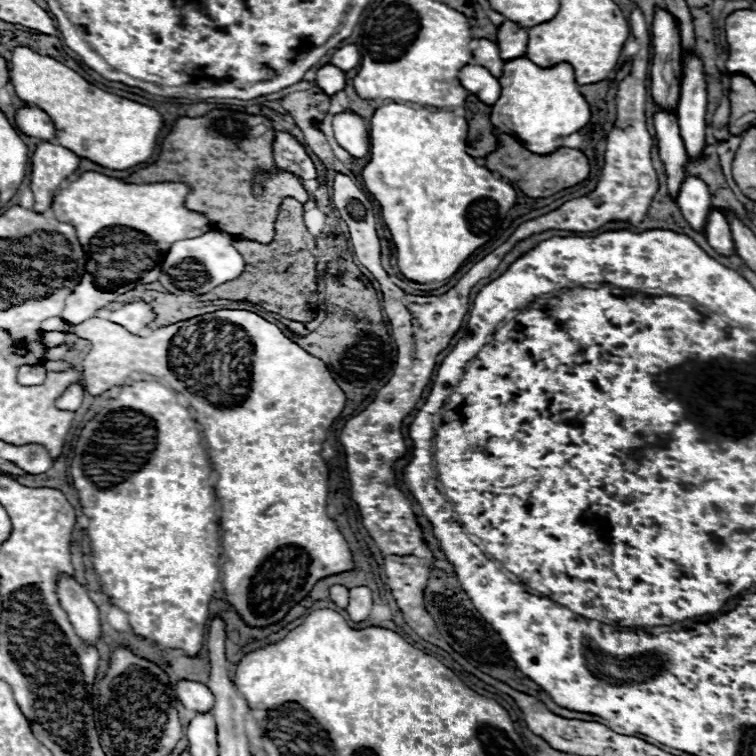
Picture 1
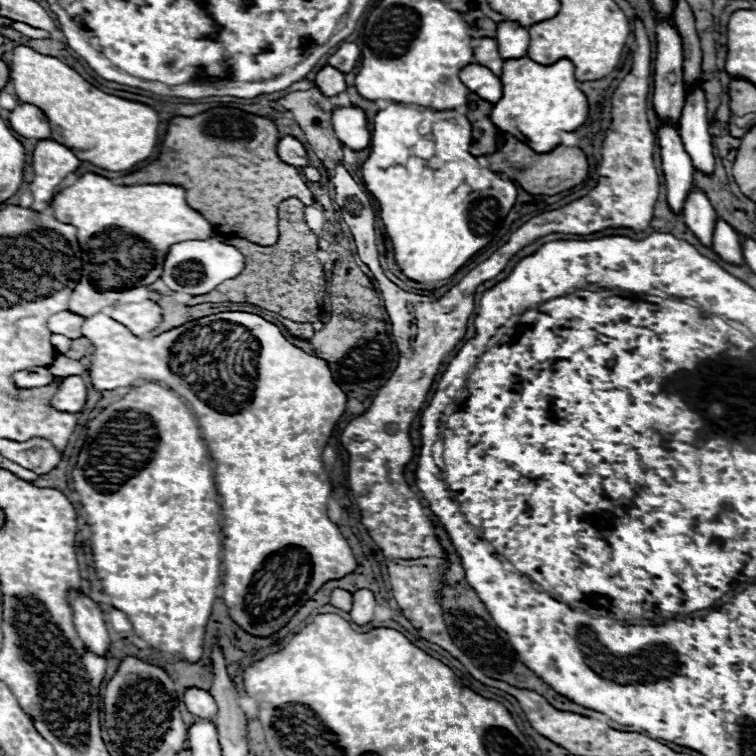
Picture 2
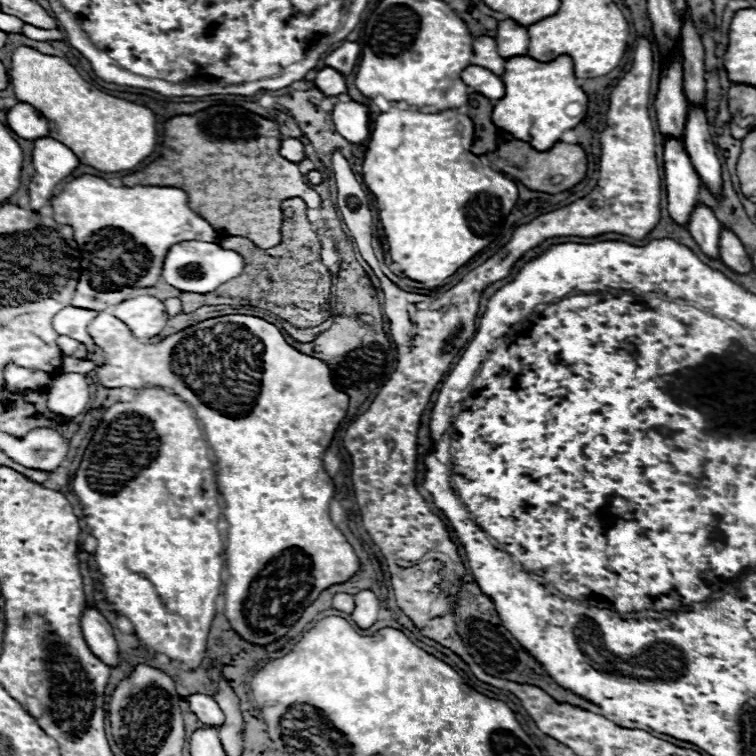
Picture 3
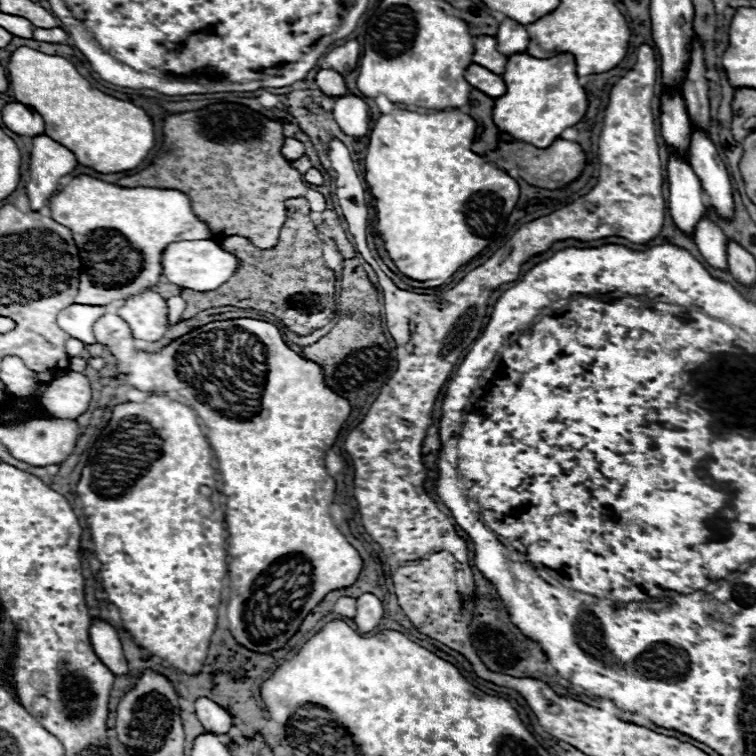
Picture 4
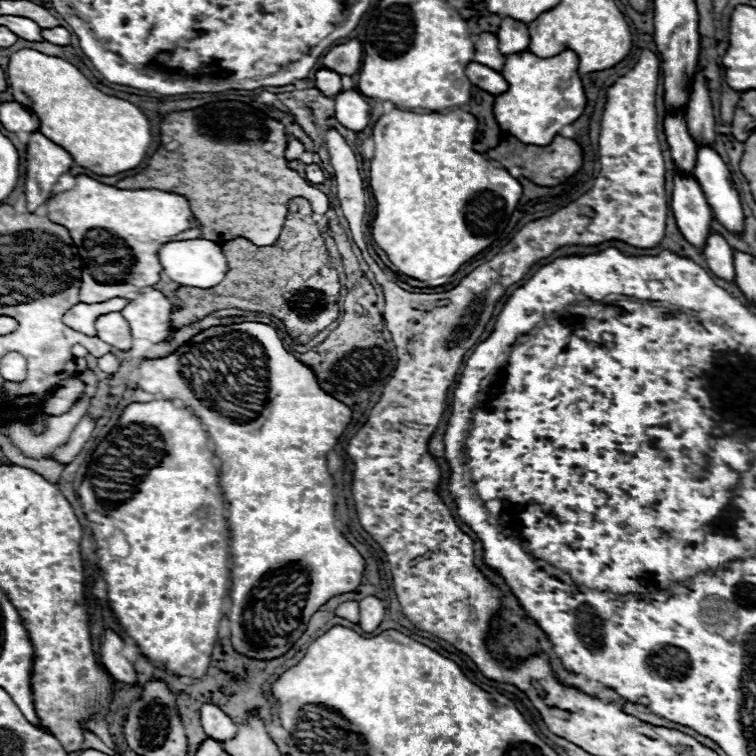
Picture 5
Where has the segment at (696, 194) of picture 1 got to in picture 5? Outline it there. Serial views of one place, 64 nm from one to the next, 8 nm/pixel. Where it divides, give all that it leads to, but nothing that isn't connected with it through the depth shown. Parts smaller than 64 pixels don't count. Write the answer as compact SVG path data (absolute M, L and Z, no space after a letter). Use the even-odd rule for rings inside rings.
M710 234L708 236L708 244L704 250L706 262L710 266L710 270L728 282L736 280L736 272L734 272L734 252L732 248L724 242L724 238L720 238L718 234Z

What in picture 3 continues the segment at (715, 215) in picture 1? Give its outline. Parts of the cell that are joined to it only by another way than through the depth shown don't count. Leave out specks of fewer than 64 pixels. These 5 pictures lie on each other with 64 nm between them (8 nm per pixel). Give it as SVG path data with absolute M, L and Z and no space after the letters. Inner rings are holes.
M722 228L722 238L720 238L720 254L722 254L722 262L738 272L738 274L748 274L754 270L752 260L746 252L746 248L742 246L742 242L726 228Z

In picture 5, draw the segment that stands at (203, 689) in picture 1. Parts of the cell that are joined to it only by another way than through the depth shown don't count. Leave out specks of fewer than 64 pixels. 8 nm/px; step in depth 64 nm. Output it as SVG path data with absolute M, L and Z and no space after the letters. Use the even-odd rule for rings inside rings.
M212 704L202 706L200 720L202 720L204 732L216 742L232 740L238 732L238 726L234 724L234 720L228 714L224 714L218 706L212 706Z

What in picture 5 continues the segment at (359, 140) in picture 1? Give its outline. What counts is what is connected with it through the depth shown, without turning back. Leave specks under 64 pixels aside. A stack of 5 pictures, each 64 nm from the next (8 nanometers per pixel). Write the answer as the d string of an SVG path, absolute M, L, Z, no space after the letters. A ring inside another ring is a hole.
M342 90L334 98L336 120L348 130L360 132L370 122L370 106L358 90Z

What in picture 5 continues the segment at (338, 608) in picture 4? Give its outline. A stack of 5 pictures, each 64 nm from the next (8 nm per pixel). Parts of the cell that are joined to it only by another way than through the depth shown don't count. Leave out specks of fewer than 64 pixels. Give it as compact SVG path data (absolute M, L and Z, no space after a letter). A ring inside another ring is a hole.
M344 602L344 604L340 604L338 608L336 608L336 614L340 616L340 618L346 618L346 620L350 620L350 622L358 622L360 620L360 608L358 608L358 602Z

